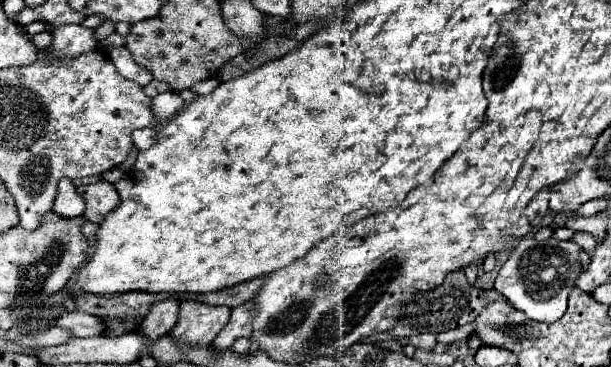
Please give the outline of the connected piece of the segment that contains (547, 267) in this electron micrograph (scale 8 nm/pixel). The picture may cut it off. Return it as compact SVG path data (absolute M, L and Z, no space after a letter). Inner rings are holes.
M523 238L509 254L509 260L501 266L495 290L507 296L513 306L521 312L525 312L531 320L537 322L555 322L559 320L567 310L567 300L571 290L575 288L575 280L579 278L579 272L583 268L581 264L581 252L583 248L571 240L545 240L537 242L533 238Z

